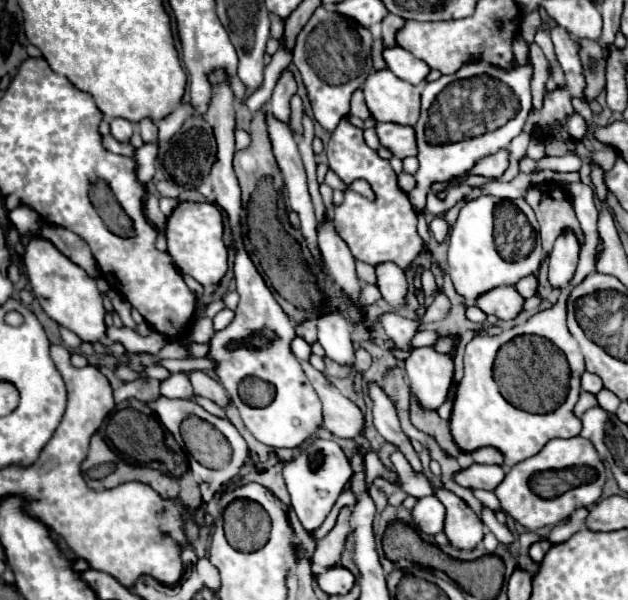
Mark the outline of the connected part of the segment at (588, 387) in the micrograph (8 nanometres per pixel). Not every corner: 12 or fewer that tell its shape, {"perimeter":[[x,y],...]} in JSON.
{"perimeter":[[583,373],[583,391],[597,395],[603,383],[597,375]]}

